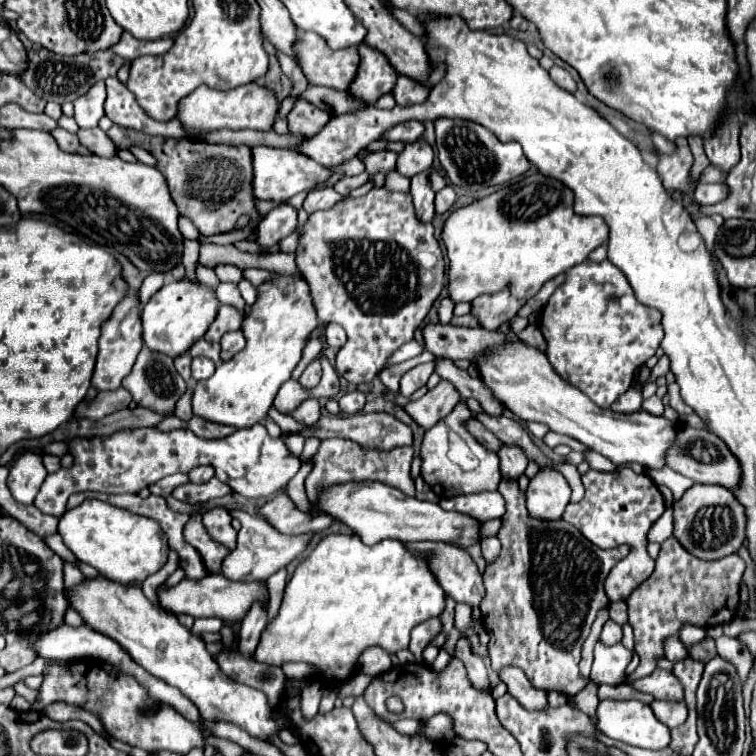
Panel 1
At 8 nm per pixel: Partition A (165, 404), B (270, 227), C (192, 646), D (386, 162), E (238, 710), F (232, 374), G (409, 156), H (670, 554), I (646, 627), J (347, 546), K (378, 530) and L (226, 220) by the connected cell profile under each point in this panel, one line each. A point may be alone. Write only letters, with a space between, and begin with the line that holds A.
A
B
C E
D
F
G
H I
J
K
L

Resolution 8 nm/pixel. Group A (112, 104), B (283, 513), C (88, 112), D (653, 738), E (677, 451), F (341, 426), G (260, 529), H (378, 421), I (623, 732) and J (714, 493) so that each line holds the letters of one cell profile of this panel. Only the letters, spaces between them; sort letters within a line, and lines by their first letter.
A
B
C
D I
E
F H
G
J

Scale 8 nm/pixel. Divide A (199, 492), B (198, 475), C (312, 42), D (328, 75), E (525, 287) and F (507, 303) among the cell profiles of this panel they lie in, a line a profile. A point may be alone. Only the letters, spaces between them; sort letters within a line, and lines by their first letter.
A
B
C D
E
F

